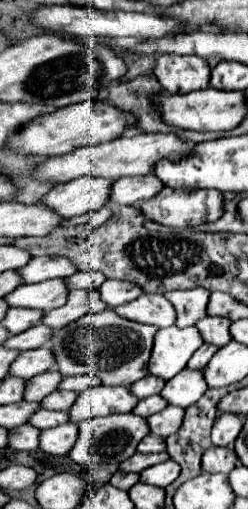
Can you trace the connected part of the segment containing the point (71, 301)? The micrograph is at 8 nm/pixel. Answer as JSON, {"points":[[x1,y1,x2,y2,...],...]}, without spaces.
{"points":[[78,289,78,291,70,291,66,305,48,311,42,317,42,323,52,329,60,329,60,327,66,327,66,325,78,321,86,313,102,313,106,309,108,309,108,305,100,299,98,293]]}

